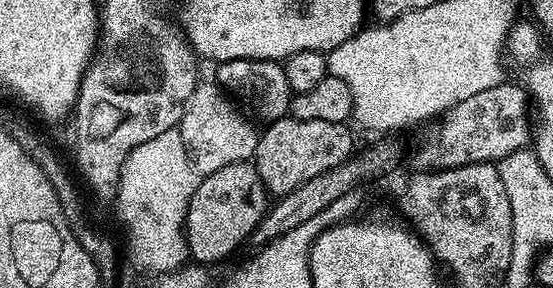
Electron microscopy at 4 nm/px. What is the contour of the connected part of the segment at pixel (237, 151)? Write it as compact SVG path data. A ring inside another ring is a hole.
M210 79L199 80L178 126L185 149L199 174L218 172L225 165L253 158L259 134L241 113L244 114L218 83Z

